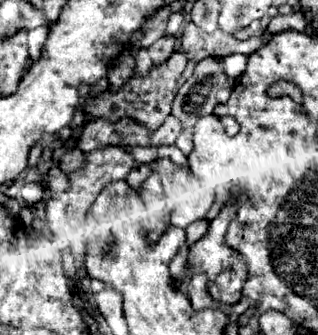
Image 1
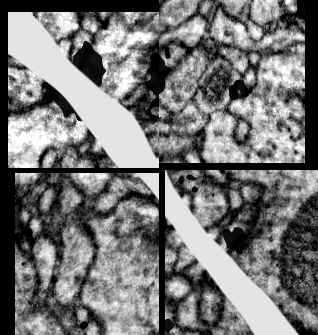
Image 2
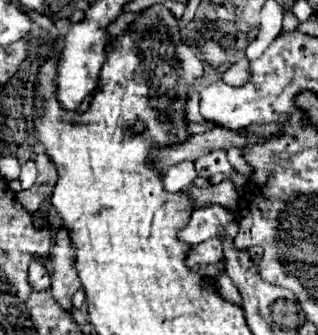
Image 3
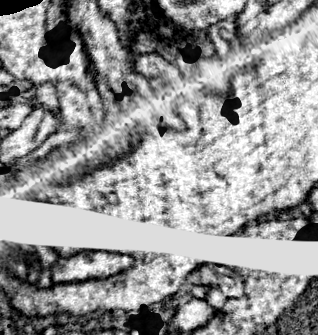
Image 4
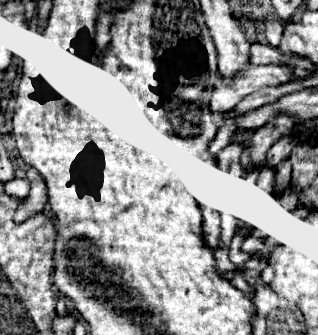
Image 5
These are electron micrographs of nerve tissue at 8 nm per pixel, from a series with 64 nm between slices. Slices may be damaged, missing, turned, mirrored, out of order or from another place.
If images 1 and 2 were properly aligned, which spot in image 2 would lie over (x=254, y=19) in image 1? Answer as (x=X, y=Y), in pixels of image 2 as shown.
(x=269, y=24)

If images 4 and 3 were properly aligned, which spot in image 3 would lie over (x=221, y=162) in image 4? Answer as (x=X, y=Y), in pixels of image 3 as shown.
(x=129, y=210)

